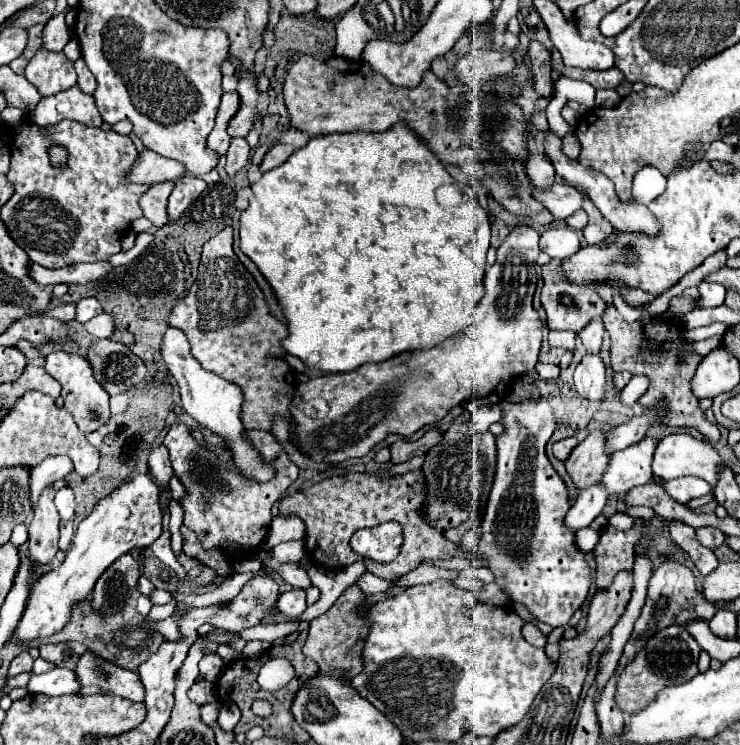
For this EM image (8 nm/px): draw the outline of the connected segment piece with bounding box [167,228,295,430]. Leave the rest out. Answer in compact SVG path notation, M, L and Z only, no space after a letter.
M223 228L205 242L199 274L189 288L189 294L171 310L167 322L185 332L193 346L193 356L205 370L241 388L245 398L241 420L247 430L271 430L271 418L275 414L281 414L291 422L289 402L295 390L295 376L285 362L285 352L281 348L287 326L269 314L263 292L237 260L231 228Z

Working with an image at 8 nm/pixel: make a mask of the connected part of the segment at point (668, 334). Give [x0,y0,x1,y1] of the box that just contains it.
[603,305,721,444]

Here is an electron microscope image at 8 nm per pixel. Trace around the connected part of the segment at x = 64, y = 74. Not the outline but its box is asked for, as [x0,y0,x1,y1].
[27,48,77,97]

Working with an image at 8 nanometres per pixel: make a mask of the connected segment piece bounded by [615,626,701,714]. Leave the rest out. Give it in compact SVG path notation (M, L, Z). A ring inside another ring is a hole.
M669 626L665 630L659 630L647 644L643 646L643 652L637 654L635 662L631 662L623 674L617 678L617 694L615 700L619 708L627 714L643 710L659 690L669 688L673 684L683 684L691 680L695 674L699 674L697 660L699 660L699 644L695 638L685 632L683 626Z

